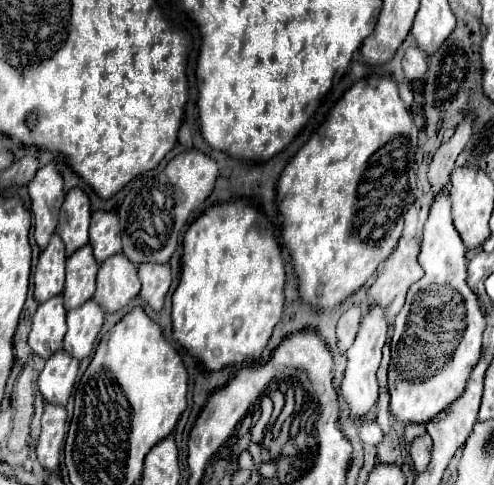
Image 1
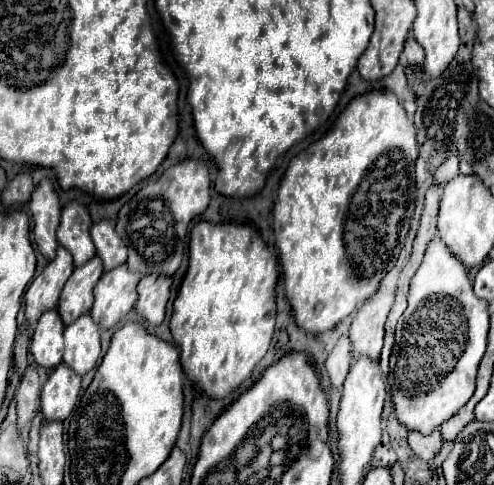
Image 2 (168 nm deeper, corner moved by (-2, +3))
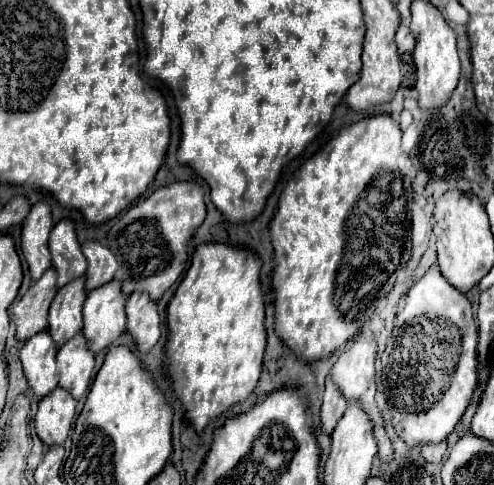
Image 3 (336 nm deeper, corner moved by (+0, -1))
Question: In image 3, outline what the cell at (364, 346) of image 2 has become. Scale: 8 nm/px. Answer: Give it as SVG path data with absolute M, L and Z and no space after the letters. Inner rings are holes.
M360 332L352 338L352 346L334 362L334 368L332 368L332 378L334 382L340 386L340 390L344 392L344 396L348 400L352 398L360 398L362 400L362 406L364 410L368 410L372 422L374 422L374 436L378 440L378 458L382 464L386 464L390 458L392 458L392 442L388 440L386 432L384 432L384 426L382 426L382 420L380 420L380 414L378 414L378 408L376 408L376 402L374 402L374 394L376 394L376 352L378 352L378 340L372 336L368 338L366 332Z

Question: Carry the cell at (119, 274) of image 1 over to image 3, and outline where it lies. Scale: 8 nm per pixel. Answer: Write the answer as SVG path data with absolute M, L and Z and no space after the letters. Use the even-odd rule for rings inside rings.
M118 280L88 292L82 332L92 352L108 348L126 330L126 300L128 296L122 292L122 284Z

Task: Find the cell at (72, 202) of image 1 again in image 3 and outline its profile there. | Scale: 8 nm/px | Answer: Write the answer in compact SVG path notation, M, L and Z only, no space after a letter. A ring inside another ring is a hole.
M60 220L50 234L52 264L58 270L58 288L74 278L80 278L88 270L88 260L80 250L76 228L72 220Z

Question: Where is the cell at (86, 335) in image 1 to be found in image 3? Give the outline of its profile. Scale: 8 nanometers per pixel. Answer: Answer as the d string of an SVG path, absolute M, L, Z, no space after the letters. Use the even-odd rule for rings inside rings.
M78 332L74 338L70 338L58 350L56 360L60 386L64 386L74 398L80 398L88 390L94 370L94 352L88 348L84 334Z

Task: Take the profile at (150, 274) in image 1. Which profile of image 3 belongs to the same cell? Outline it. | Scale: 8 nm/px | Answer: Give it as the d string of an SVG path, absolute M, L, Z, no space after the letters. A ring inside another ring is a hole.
M132 292L126 302L128 332L134 336L138 350L148 352L160 340L160 316L158 302L148 296L148 292Z

